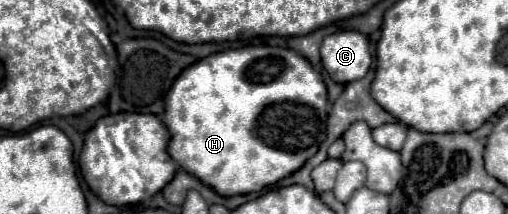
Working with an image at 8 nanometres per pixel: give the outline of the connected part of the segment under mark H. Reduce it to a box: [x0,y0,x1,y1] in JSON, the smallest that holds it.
[165,46,327,198]

